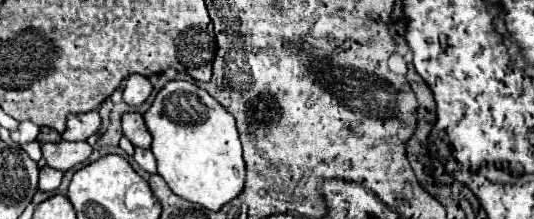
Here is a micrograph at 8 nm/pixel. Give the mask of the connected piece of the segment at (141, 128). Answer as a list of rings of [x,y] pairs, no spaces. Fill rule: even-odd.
[[[124,114],[122,116],[122,128],[124,128],[124,136],[134,144],[134,146],[142,146],[142,148],[150,148],[150,132],[144,124],[144,116],[142,114]]]

